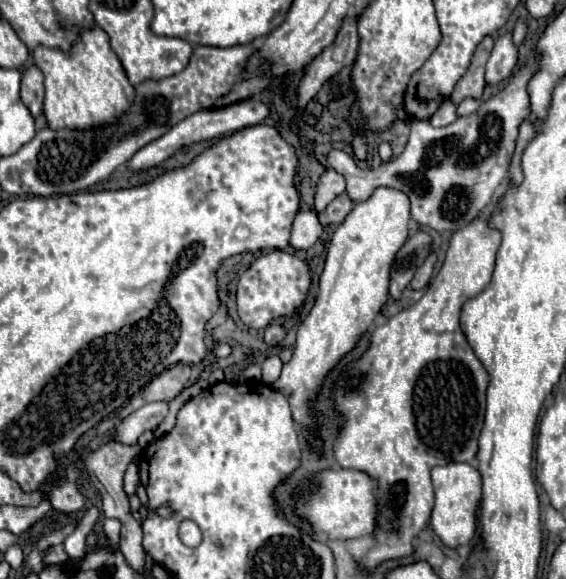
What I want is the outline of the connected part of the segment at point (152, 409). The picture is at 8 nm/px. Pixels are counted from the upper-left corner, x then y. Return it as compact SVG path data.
M166 402L144 404L142 408L132 412L130 416L126 416L120 424L116 424L116 428L112 432L112 440L122 442L126 446L136 446L140 434L146 430L154 430L166 418L166 412L168 412Z

